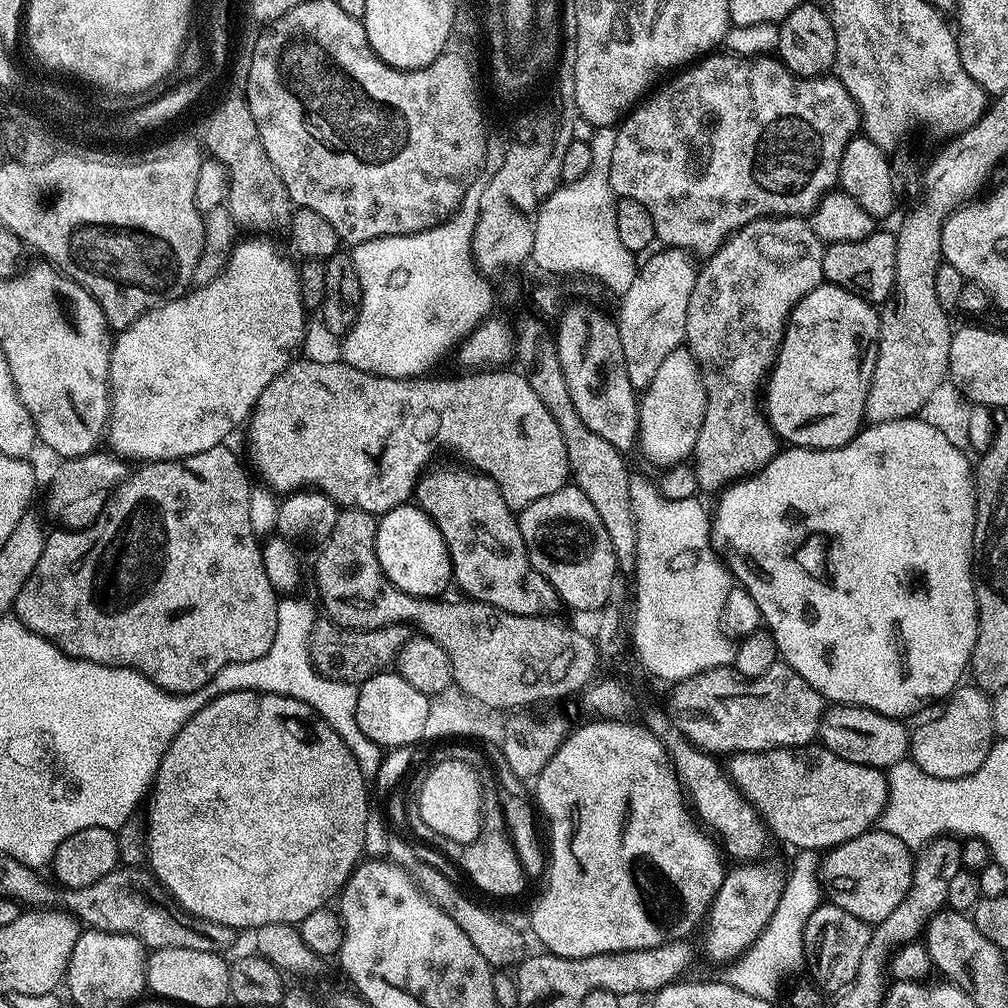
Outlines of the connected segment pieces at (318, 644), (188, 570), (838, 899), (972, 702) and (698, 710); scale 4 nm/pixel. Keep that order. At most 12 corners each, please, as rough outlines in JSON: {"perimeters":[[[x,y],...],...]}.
{"perimeters":[[[407,624],[308,631],[308,660],[357,686],[391,669]],[[153,460],[14,616],[184,696],[262,658],[249,469]],[[889,832],[831,849],[827,899],[869,926],[912,885],[913,849]],[[957,687],[910,736],[943,780],[974,774],[994,743],[989,693]],[[789,664],[673,683],[666,716],[707,753],[813,743],[823,696]]]}

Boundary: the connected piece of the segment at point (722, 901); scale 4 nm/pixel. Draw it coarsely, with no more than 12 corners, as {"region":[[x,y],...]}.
{"region":[[729,867],[708,910],[708,956],[730,962],[760,936],[786,879]]}

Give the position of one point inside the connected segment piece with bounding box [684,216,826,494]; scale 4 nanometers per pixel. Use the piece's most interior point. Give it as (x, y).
(740, 303)

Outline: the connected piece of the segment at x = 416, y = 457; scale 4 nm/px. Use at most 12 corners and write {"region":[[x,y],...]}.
{"region":[[288,365],[247,421],[277,494],[383,514],[441,448],[519,510],[569,483],[527,375]]}

